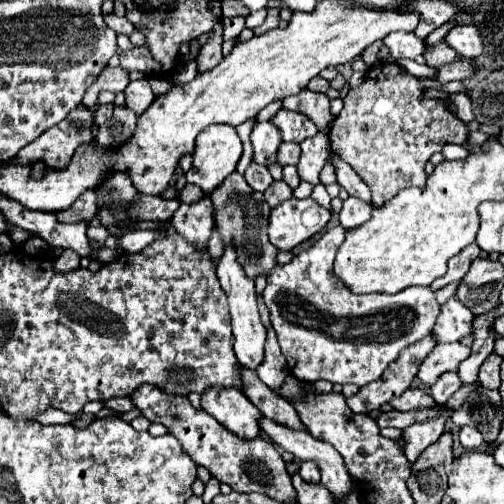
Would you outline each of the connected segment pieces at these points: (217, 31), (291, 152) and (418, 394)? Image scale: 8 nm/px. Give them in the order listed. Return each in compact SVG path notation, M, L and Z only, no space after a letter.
M222 24L212 30L210 40L202 46L200 54L194 60L198 64L198 74L212 70L212 66L222 60Z
M282 142L278 152L276 152L276 160L280 166L286 166L286 164L298 164L298 158L300 158L300 146L296 142Z
M408 388L402 396L390 400L390 406L396 410L426 410L434 408L434 398L422 388Z

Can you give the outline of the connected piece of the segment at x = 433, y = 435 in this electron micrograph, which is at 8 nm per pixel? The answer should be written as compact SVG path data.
M444 410L436 418L430 418L426 422L414 422L412 426L408 426L402 432L402 440L406 442L404 444L404 454L410 462L414 462L424 448L428 448L432 442L438 440L438 436L444 430L444 424L452 418L452 412L454 410Z

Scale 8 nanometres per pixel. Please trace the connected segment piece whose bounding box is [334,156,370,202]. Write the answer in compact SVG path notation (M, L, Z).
M334 156L334 164L336 164L338 184L340 184L350 196L356 196L356 198L360 198L360 200L370 202L370 190L368 190L368 186L364 184L364 180L362 180L346 162L342 162L338 156Z

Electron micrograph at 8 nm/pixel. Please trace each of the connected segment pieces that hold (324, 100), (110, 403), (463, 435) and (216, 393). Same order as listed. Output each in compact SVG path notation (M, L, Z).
M308 88L300 90L294 96L288 96L282 102L284 108L306 114L318 126L320 132L328 132L330 122L334 120L334 116L328 112L328 104L330 104L330 98L326 94L318 94L318 92L312 92Z
M118 396L118 398L106 400L104 406L110 410L116 410L116 412L130 412L134 408L134 402L130 396Z
M462 426L460 428L460 444L466 450L480 450L484 446L484 438L482 438L482 434L478 434L478 430L474 430L470 426Z
M210 390L210 394L202 394L202 408L214 416L224 428L228 428L230 432L234 432L240 438L258 438L262 434L260 428L260 410L256 410L254 404L248 402L248 398L240 392L240 390Z

